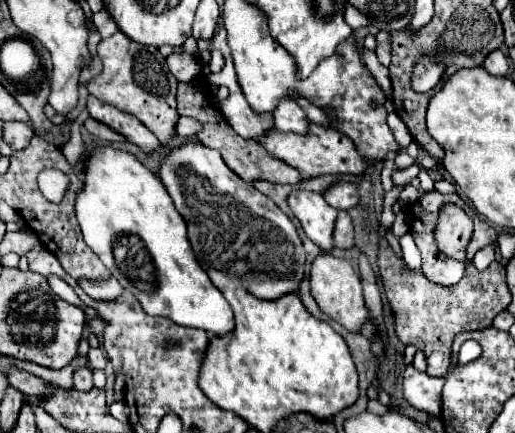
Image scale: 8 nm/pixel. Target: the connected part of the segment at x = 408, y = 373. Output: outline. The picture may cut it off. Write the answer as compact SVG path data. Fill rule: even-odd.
M413 365L405 367L403 377L405 377L403 379L405 399L417 409L439 415L441 413L441 389L443 389L441 377L423 375Z

